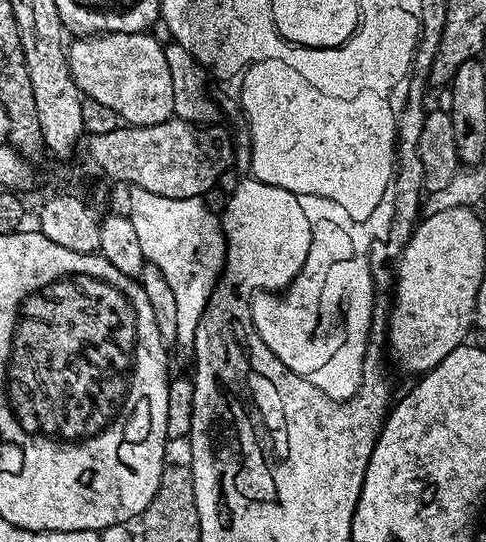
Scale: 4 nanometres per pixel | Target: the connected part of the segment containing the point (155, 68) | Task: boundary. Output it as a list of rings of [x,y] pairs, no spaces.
[[[100,33],[82,35],[71,40],[68,45],[70,74],[78,85],[79,93],[112,107],[126,125],[155,125],[174,117],[172,103],[172,71],[168,71],[168,59],[163,42],[144,33]]]

